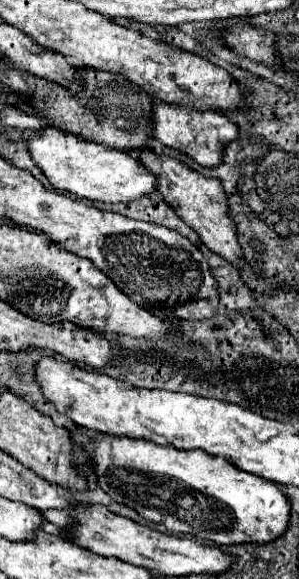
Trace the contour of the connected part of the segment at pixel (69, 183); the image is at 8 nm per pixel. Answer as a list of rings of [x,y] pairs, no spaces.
[[[43,121],[41,133],[23,133],[29,141],[29,151],[41,171],[47,175],[53,187],[69,191],[79,199],[99,201],[99,203],[129,203],[151,197],[157,193],[157,175],[149,173],[139,159],[129,155],[127,151],[109,149],[99,143],[89,143],[71,133],[63,133],[59,129],[49,127]]]

